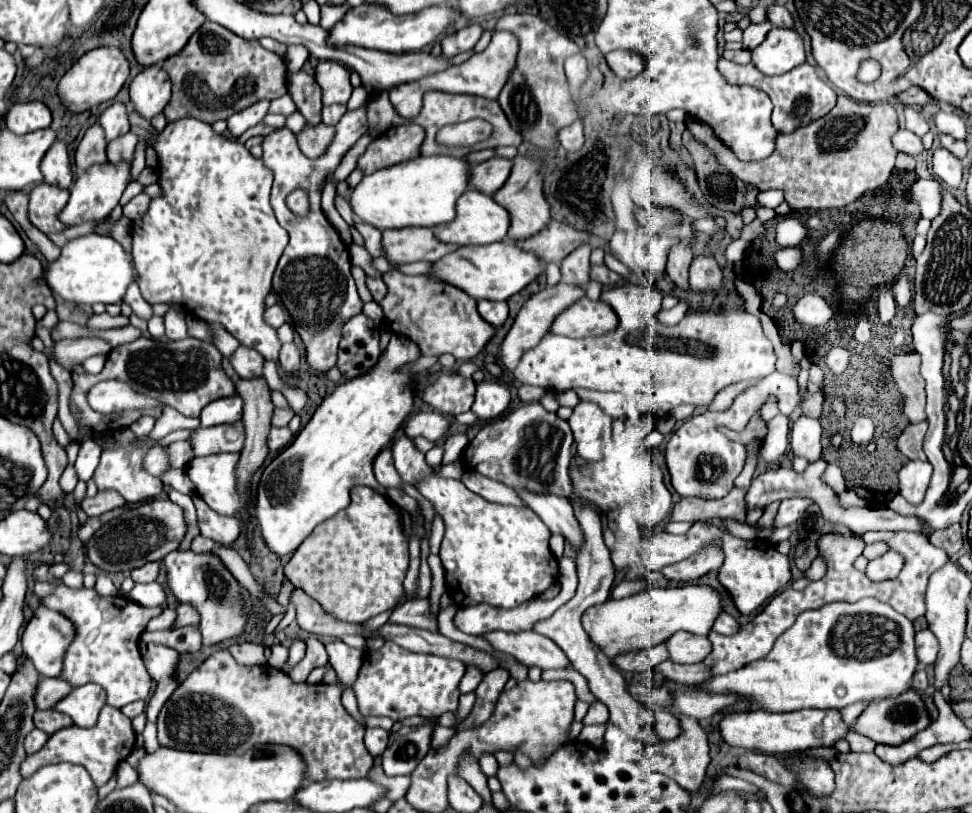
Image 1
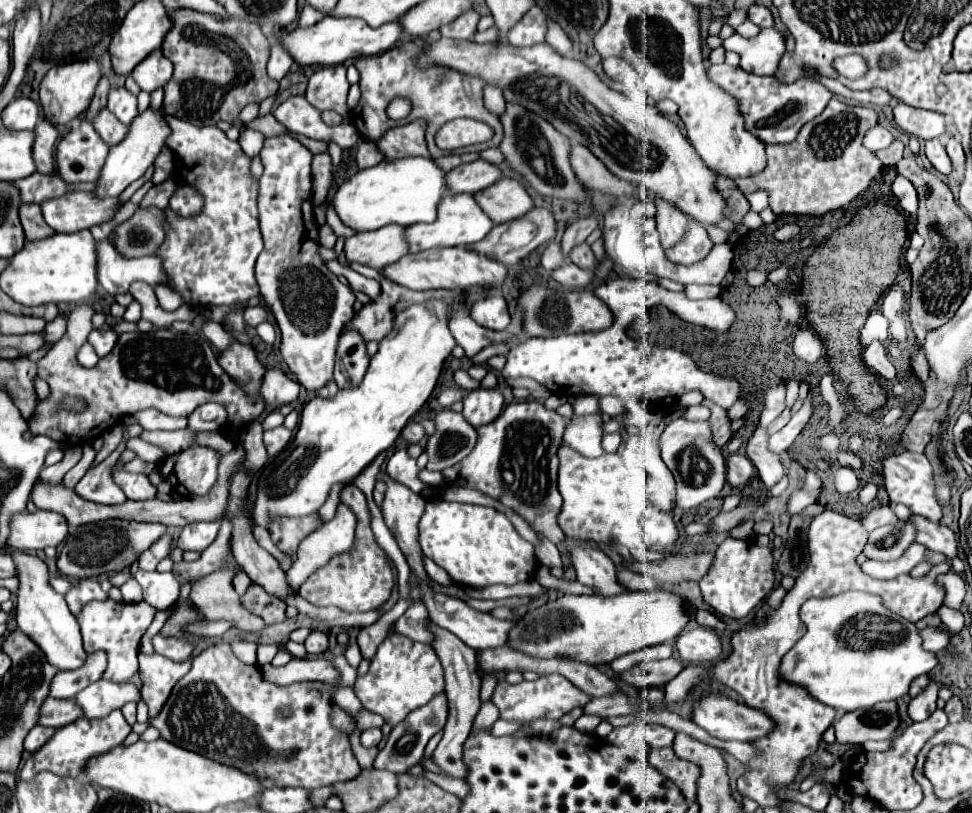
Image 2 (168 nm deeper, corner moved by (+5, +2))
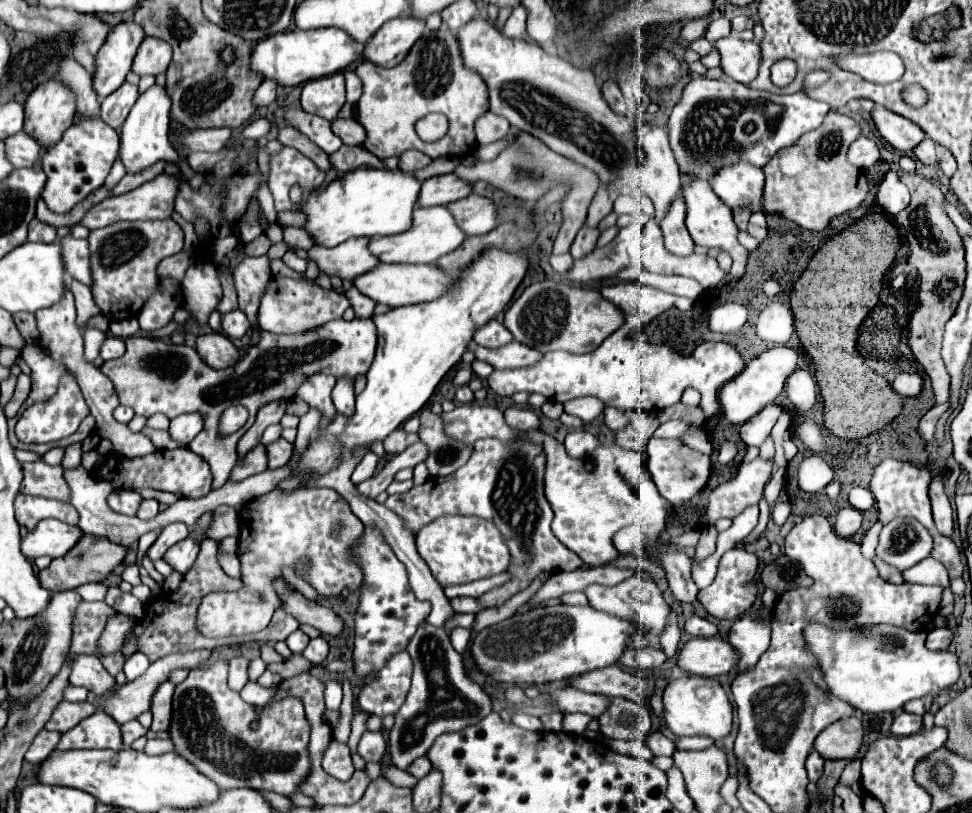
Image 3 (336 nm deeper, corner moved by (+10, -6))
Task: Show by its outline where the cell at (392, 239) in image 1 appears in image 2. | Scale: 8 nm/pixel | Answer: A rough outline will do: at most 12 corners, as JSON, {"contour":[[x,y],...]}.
{"contour":[[401,225],[345,239],[349,263],[383,269],[409,253]]}

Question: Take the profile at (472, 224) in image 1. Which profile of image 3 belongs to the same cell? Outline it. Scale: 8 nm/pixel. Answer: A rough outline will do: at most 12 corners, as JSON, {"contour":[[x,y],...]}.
{"contour":[[418,207],[408,231],[376,237],[382,263],[436,263],[464,241],[446,207]]}

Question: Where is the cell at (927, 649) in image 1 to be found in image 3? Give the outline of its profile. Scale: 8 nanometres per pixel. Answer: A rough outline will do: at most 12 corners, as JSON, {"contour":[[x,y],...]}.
{"contour":[[938,627],[928,633],[926,647],[932,651],[948,649],[952,631]]}

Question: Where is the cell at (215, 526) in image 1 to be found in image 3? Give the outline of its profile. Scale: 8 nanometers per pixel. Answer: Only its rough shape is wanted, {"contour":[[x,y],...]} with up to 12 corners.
{"contour":[[200,543],[172,545],[164,559],[182,575],[194,565]]}

